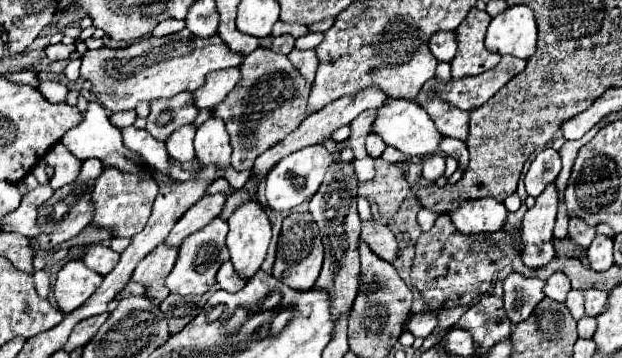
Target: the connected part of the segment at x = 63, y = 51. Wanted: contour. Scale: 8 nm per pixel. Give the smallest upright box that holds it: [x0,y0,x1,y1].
[45,43,75,61]

